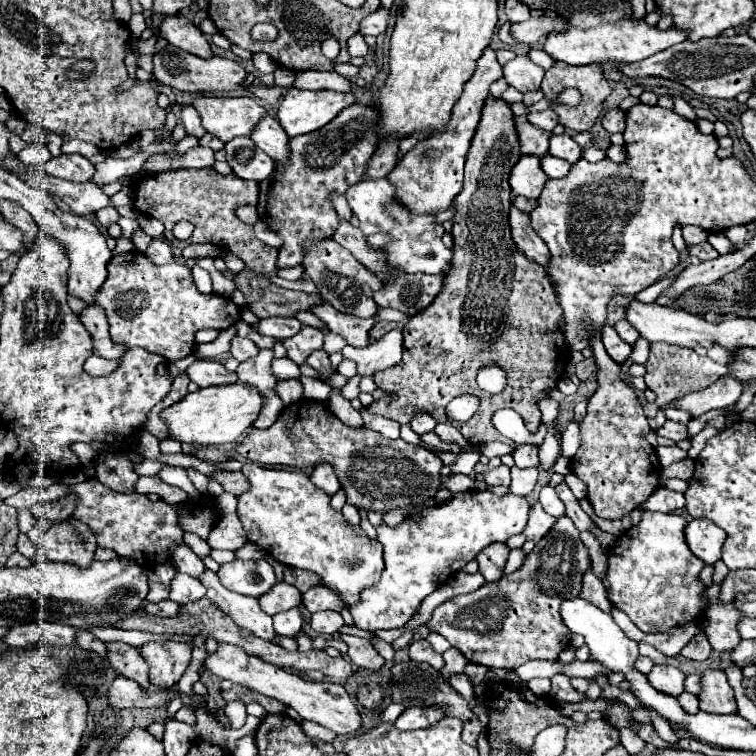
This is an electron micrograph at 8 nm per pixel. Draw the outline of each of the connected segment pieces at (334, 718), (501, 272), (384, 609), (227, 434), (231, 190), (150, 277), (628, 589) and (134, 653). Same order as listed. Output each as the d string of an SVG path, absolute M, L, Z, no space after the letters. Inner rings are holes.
M219 643L217 653L207 655L205 667L221 679L229 679L233 683L239 683L243 687L249 687L253 691L259 691L263 695L269 695L269 697L285 703L287 707L295 709L301 719L311 719L311 721L331 729L337 735L353 735L355 729L361 727L359 709L353 705L349 693L339 683L305 681L303 677L299 677L293 671L275 667L275 665L271 665L259 657L247 655L243 649L239 649L235 645L227 645L227 643Z
M487 97L481 123L477 127L477 133L471 141L471 149L467 153L463 189L453 201L455 215L453 215L453 231L451 231L453 233L451 267L445 273L443 289L437 295L437 299L425 311L413 315L409 323L405 325L405 351L403 351L401 363L391 369L377 371L373 375L373 381L377 383L377 387L397 395L397 399L385 397L385 399L373 401L369 405L369 411L373 415L381 415L401 425L407 425L413 413L427 411L437 419L437 423L443 423L447 403L463 393L473 393L481 401L479 411L465 423L461 421L451 421L451 423L475 447L489 443L489 441L507 443L507 439L501 433L497 433L497 429L491 425L491 417L497 409L503 409L503 407L515 409L523 417L531 433L535 433L537 427L541 425L541 411L537 409L537 399L545 397L547 391L559 381L559 377L563 377L565 367L569 363L569 349L565 347L563 333L557 329L557 323L563 317L563 311L557 303L557 295L549 281L547 271L541 265L529 261L523 253L519 253L511 239L509 173L519 157L521 157L521 151L519 151L517 131L515 131L509 103L505 103L503 99ZM493 359L507 371L507 387L499 395L487 395L475 383L477 371L487 361L493 361Z
M463 491L443 505L429 507L419 521L405 519L397 527L383 523L377 527L377 533L379 543L385 547L385 569L381 581L363 589L359 603L349 607L355 627L369 633L403 627L419 609L421 601L433 593L437 585L449 581L455 571L461 571L465 563L475 559L481 549L495 541L505 543L511 535L521 533L527 525L527 513L529 503L525 497L513 493L499 497L491 491Z
M243 383L225 385L225 387L209 387L199 389L195 393L187 393L181 401L161 411L161 419L169 429L169 439L191 445L221 445L229 441L237 441L243 431L253 423L257 411L261 407L261 397L253 387L245 387Z
M179 169L179 171L169 171L157 177L149 177L139 181L139 185L133 185L135 193L135 207L149 215L159 219L165 225L163 237L173 245L173 247L185 247L191 243L213 243L217 247L223 247L237 255L247 269L255 271L257 275L267 275L275 271L275 261L277 261L277 249L265 245L259 241L253 233L253 225L243 225L237 215L235 207L245 203L245 183L237 175L221 175L215 169ZM177 221L191 221L195 225L195 231L191 239L179 241L173 237L171 229Z
M131 251L125 255L115 255L107 265L109 277L101 295L97 295L97 305L101 305L109 319L111 337L115 343L127 347L143 347L151 353L175 361L193 353L195 333L205 327L227 329L241 319L241 309L217 293L205 295L195 287L191 269L181 263L153 265L153 261Z
M647 511L639 525L625 531L607 553L609 599L645 633L665 633L705 617L705 585L699 579L705 563L691 553L685 541L685 527L687 519L681 515Z
M111 641L111 643L107 643L107 647L109 647L107 659L109 659L111 667L119 675L139 683L139 687L143 691L147 691L149 689L147 663L145 663L145 659L141 659L141 653L135 647L131 647L127 643L121 643L121 641Z

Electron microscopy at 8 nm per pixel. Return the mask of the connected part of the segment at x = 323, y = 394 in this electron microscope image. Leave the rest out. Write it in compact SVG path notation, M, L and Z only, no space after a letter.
M303 375L303 377L301 377L301 383L303 383L303 387L305 387L305 397L307 397L307 399L321 399L321 401L327 401L327 399L329 399L331 387L325 385L323 381Z

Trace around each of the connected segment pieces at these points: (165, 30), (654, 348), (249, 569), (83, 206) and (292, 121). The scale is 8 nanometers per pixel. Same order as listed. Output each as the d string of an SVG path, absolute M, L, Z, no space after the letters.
M171 15L161 23L161 37L165 37L171 45L181 47L187 53L193 53L201 59L211 59L213 57L213 49L209 45L209 41L205 39L205 35L185 17L177 17Z
M651 343L651 353L645 363L645 369L647 369L645 383L657 395L657 405L665 405L677 397L685 397L687 393L701 391L719 377L727 375L725 365L717 365L709 357L701 357L693 349L673 347L669 343Z
M235 559L221 565L217 577L229 591L255 599L265 595L277 583L275 571L265 559Z
M45 175L45 190L57 195L77 215L89 215L109 205L109 197L93 183L77 183Z
M291 87L279 105L277 119L291 137L297 137L321 129L353 103L353 93L335 93L327 89L305 91Z

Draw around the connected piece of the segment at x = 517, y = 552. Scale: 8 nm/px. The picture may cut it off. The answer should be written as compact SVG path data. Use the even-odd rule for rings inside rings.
M519 547L519 549L511 549L511 553L509 553L509 559L507 559L507 565L505 565L505 569L503 569L503 575L509 575L509 573L513 573L521 563L523 563L523 559L525 559L525 553L523 553L523 547Z

